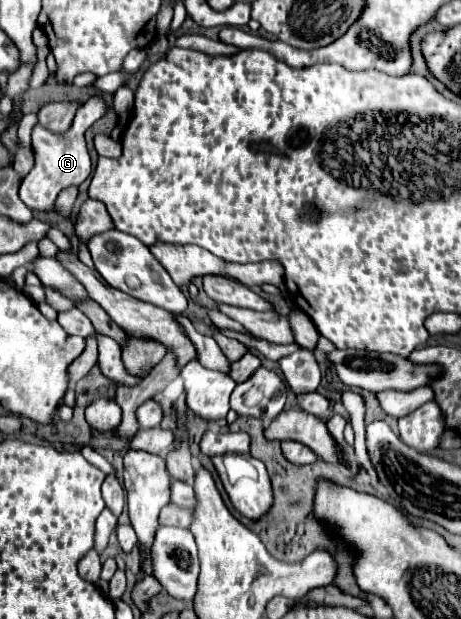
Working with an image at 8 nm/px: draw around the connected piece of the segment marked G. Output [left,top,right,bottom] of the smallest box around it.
[19,93,107,211]

